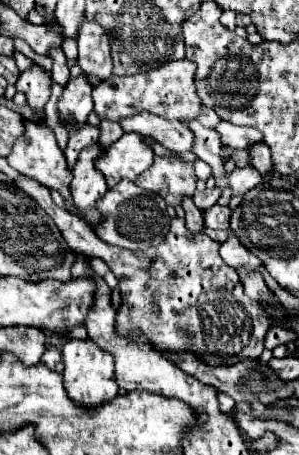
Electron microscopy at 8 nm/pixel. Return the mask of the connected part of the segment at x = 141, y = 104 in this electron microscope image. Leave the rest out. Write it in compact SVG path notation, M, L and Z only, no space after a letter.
M182 59L182 61L170 61L158 69L152 69L150 73L110 77L108 81L100 81L92 89L94 113L100 119L110 119L110 121L134 117L142 111L148 111L148 113L164 117L164 119L194 121L202 109L200 97L196 95L194 75L196 75L196 63Z

